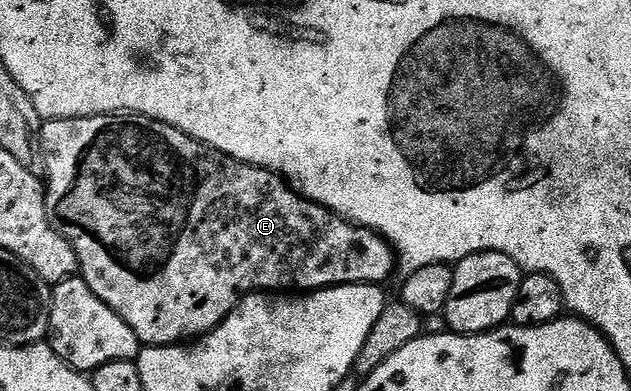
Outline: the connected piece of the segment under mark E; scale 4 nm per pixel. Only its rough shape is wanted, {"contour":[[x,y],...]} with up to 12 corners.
{"contour":[[157,119],[41,126],[53,224],[149,347],[396,256]]}

